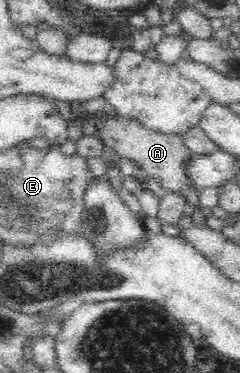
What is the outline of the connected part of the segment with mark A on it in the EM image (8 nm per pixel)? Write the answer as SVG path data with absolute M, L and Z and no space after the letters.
M79 104L74 105L73 111L85 123L95 122L97 124L96 137L105 148L109 148L120 158L133 161L146 172L147 176L153 176L166 191L179 193L183 196L187 190L194 190L195 194L198 194L196 188L188 184L184 175L184 164L188 159L189 152L186 150L180 135L149 129L149 127L141 125L137 119L125 117L125 115L115 114L115 116L111 116L107 112L89 112L89 110L83 112Z

